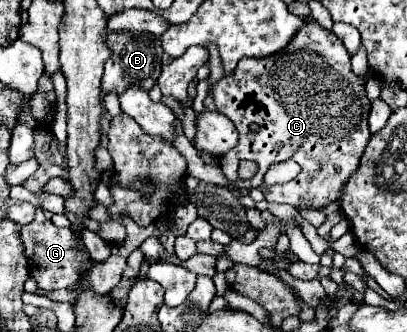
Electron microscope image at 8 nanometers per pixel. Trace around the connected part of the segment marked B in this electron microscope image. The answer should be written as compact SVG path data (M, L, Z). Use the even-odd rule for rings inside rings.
M112 32L106 38L106 46L112 50L112 56L106 62L102 92L114 92L120 96L130 86L150 90L156 84L158 74L162 70L162 54L164 54L160 46L160 36L154 36L150 32Z

